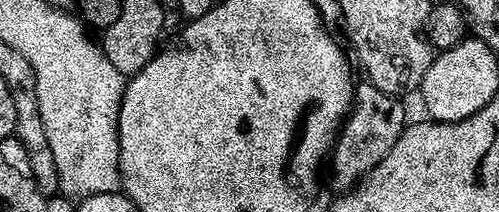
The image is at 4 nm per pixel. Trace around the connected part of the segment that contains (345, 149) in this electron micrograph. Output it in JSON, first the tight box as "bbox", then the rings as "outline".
{"bbox":[330,81,404,192],"outline":[[[357,81],[352,95],[352,108],[346,115],[342,132],[337,133],[335,143],[330,151],[332,162],[332,182],[337,191],[343,192],[365,178],[370,171],[394,148],[398,136],[404,131],[404,106],[395,94],[382,92],[373,82]]]}

